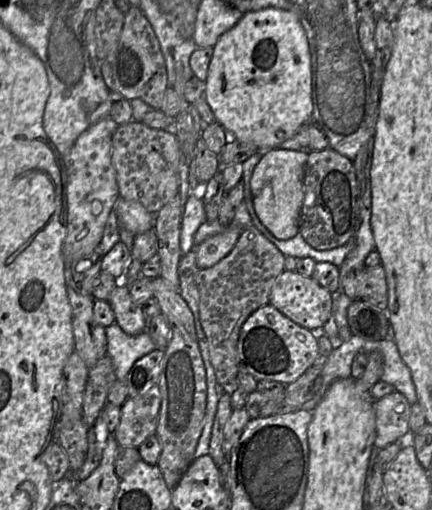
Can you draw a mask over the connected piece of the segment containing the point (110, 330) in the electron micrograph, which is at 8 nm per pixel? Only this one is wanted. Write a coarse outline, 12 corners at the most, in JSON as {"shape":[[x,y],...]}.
{"shape":[[117,323],[105,328],[107,355],[117,380],[157,349],[147,327],[126,334]]}

